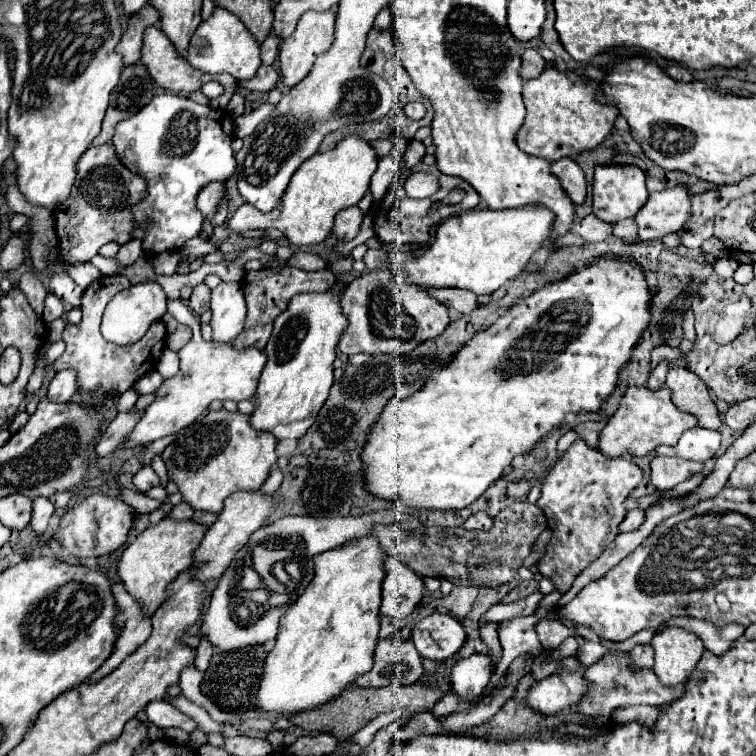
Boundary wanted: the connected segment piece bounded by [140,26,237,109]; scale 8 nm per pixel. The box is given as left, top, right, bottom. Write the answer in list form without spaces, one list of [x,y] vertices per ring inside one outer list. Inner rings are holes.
[[[158,26],[146,28],[146,32],[144,32],[144,46],[142,46],[142,58],[140,58],[140,60],[146,64],[146,68],[150,68],[150,76],[154,78],[154,82],[156,82],[158,86],[162,86],[164,90],[172,92],[172,94],[200,90],[206,82],[212,80],[219,82],[224,86],[225,92],[222,96],[212,101],[213,107],[225,109],[237,87],[236,79],[230,74],[206,74],[206,72],[200,72],[200,70],[194,70],[192,66],[186,66],[186,60],[178,54],[174,42],[170,42],[170,38],[166,38]]]

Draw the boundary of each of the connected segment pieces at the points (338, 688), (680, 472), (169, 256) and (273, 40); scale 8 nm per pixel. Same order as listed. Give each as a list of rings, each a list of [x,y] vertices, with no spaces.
[[[368,536],[364,538],[356,538],[356,540],[350,540],[346,542],[344,546],[338,546],[338,548],[332,548],[332,550],[326,550],[318,556],[314,556],[314,578],[312,582],[306,586],[306,590],[298,596],[298,600],[294,602],[294,606],[288,608],[288,612],[284,614],[284,618],[280,620],[280,634],[276,638],[276,644],[272,648],[272,652],[268,654],[266,658],[266,664],[264,664],[264,670],[262,670],[262,682],[260,682],[260,688],[258,688],[258,698],[256,698],[256,706],[260,706],[262,710],[268,710],[268,712],[278,712],[278,714],[284,714],[284,712],[302,712],[302,710],[310,710],[310,708],[316,708],[318,704],[324,704],[326,700],[332,700],[334,696],[338,696],[342,692],[342,688],[346,688],[358,674],[362,672],[368,672],[372,668],[372,656],[374,656],[374,650],[376,650],[376,642],[378,642],[378,630],[380,630],[380,590],[382,590],[382,582],[384,582],[384,560],[386,558],[386,552],[380,548],[378,540],[370,540]]]
[[[654,456],[650,480],[658,490],[668,490],[702,470],[704,470],[702,462],[692,462],[692,460],[684,460],[684,458]]]
[[[174,250],[174,252],[162,252],[162,254],[156,254],[154,256],[154,270],[156,274],[174,274],[176,272],[176,266],[180,262],[180,254]]]
[[[272,34],[262,42],[262,64],[274,64],[278,54],[278,44],[280,44],[280,38]]]

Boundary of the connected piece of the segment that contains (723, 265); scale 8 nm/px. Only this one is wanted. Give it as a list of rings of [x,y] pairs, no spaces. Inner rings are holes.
[[[721,256],[713,264],[715,273],[722,278],[730,278],[738,268],[739,263],[730,256]]]

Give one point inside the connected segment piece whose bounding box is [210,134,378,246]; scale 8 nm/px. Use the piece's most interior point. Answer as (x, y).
(338, 178)

